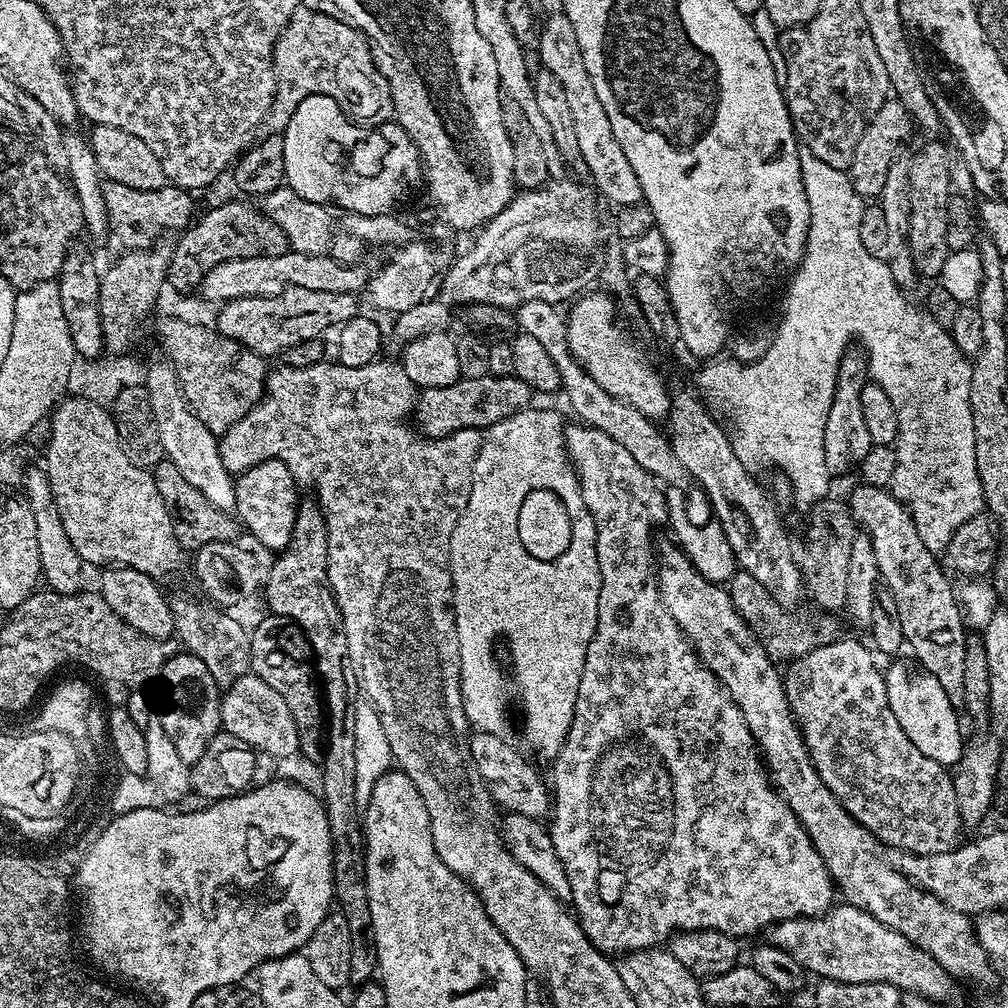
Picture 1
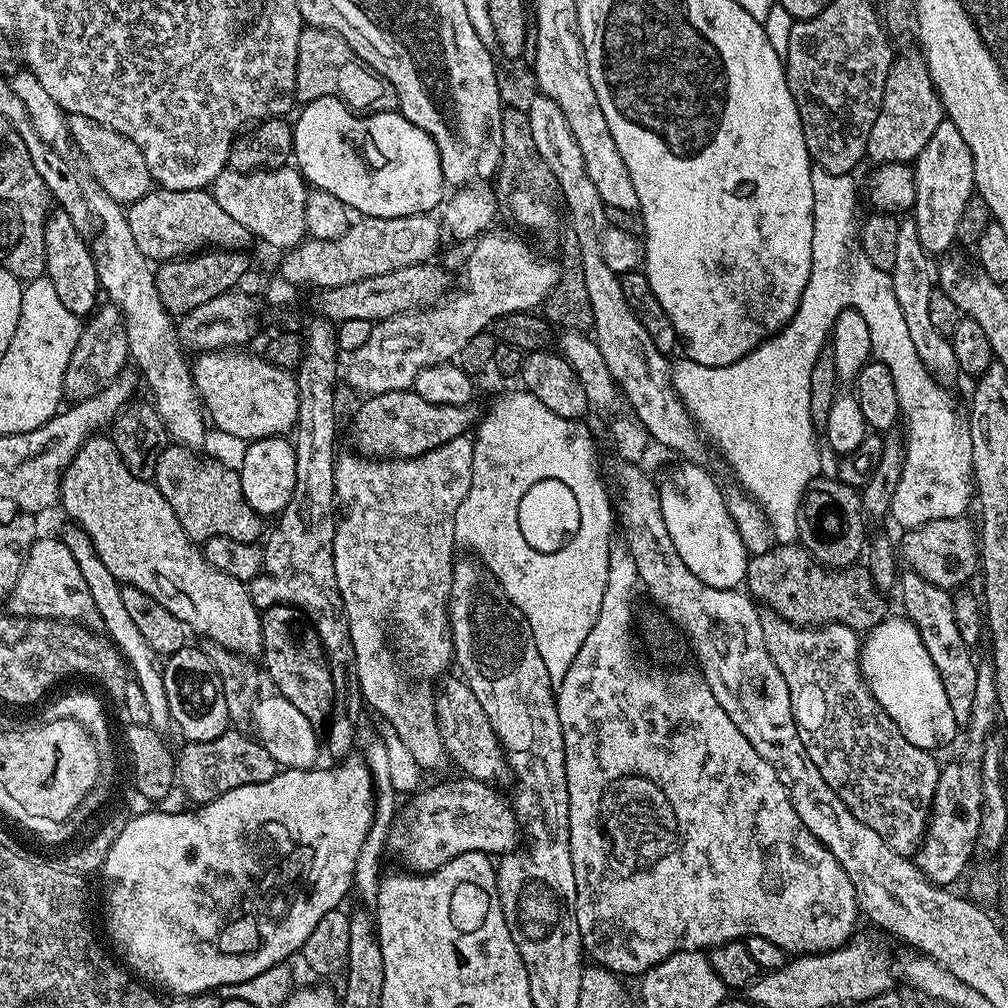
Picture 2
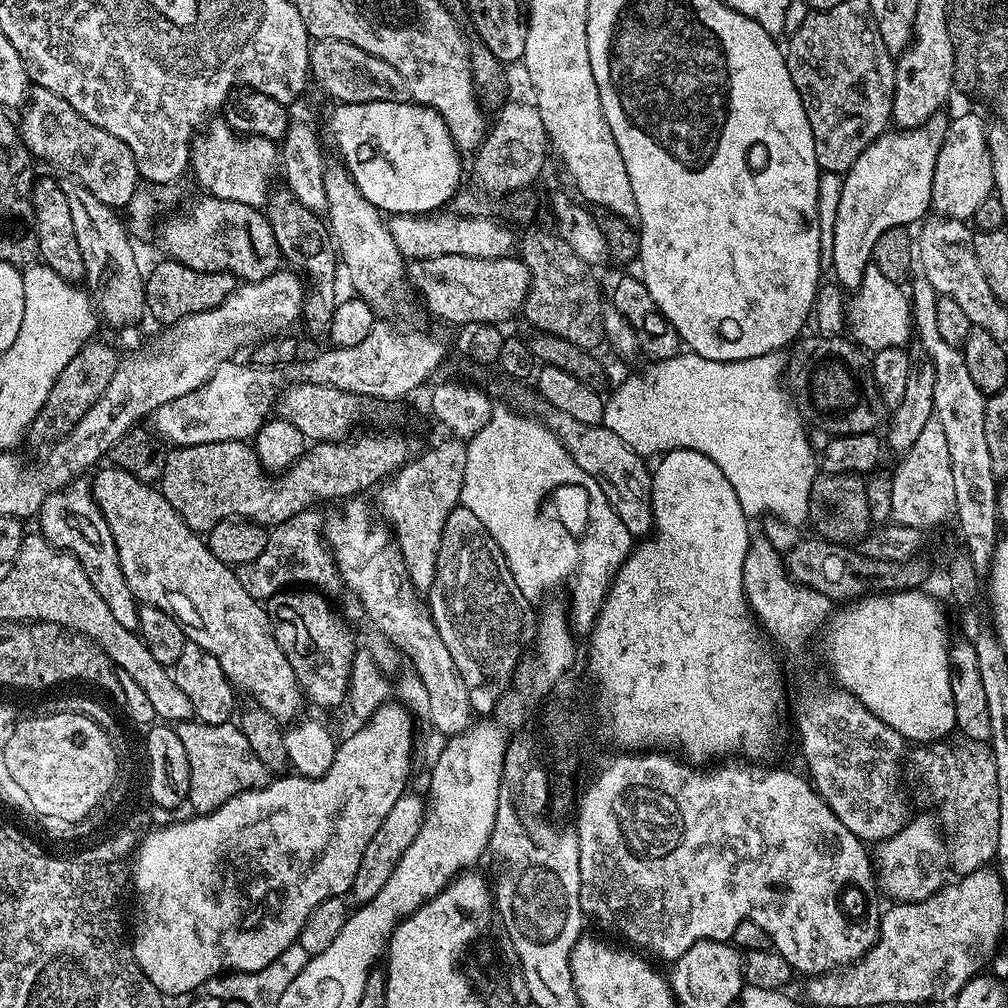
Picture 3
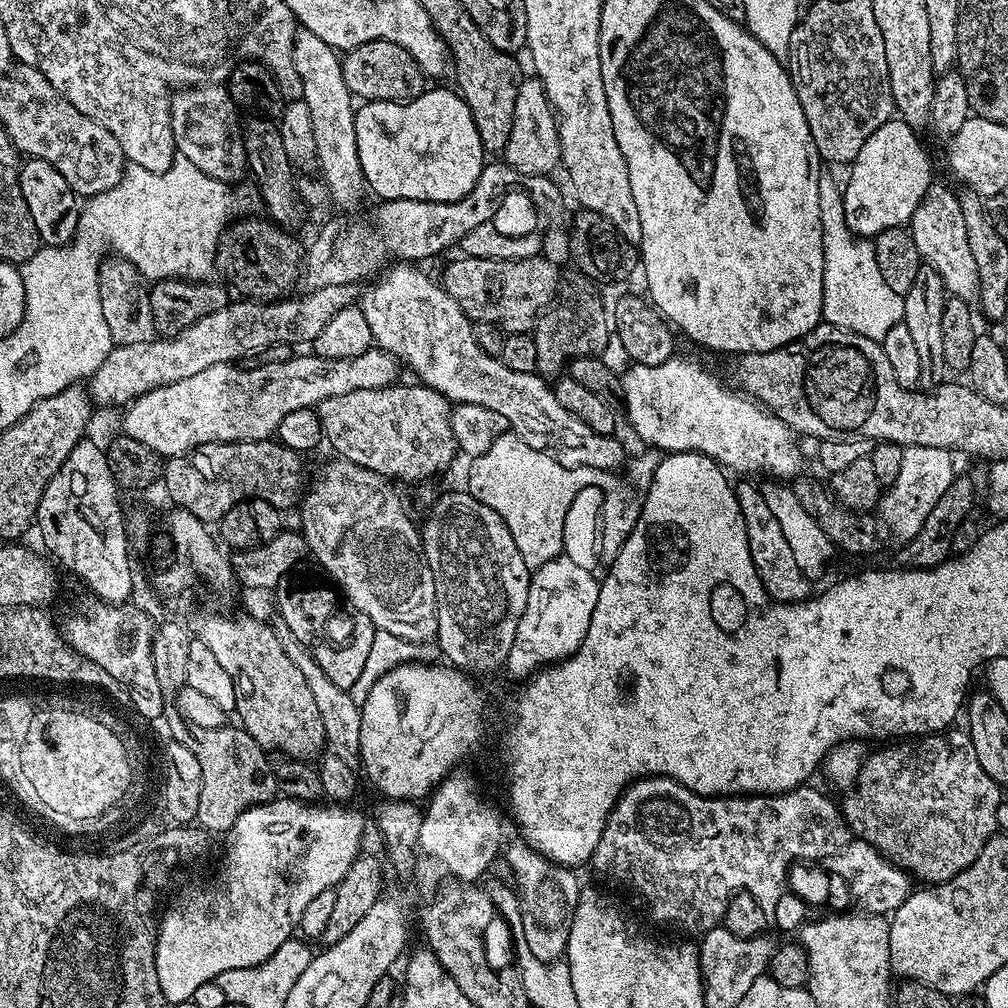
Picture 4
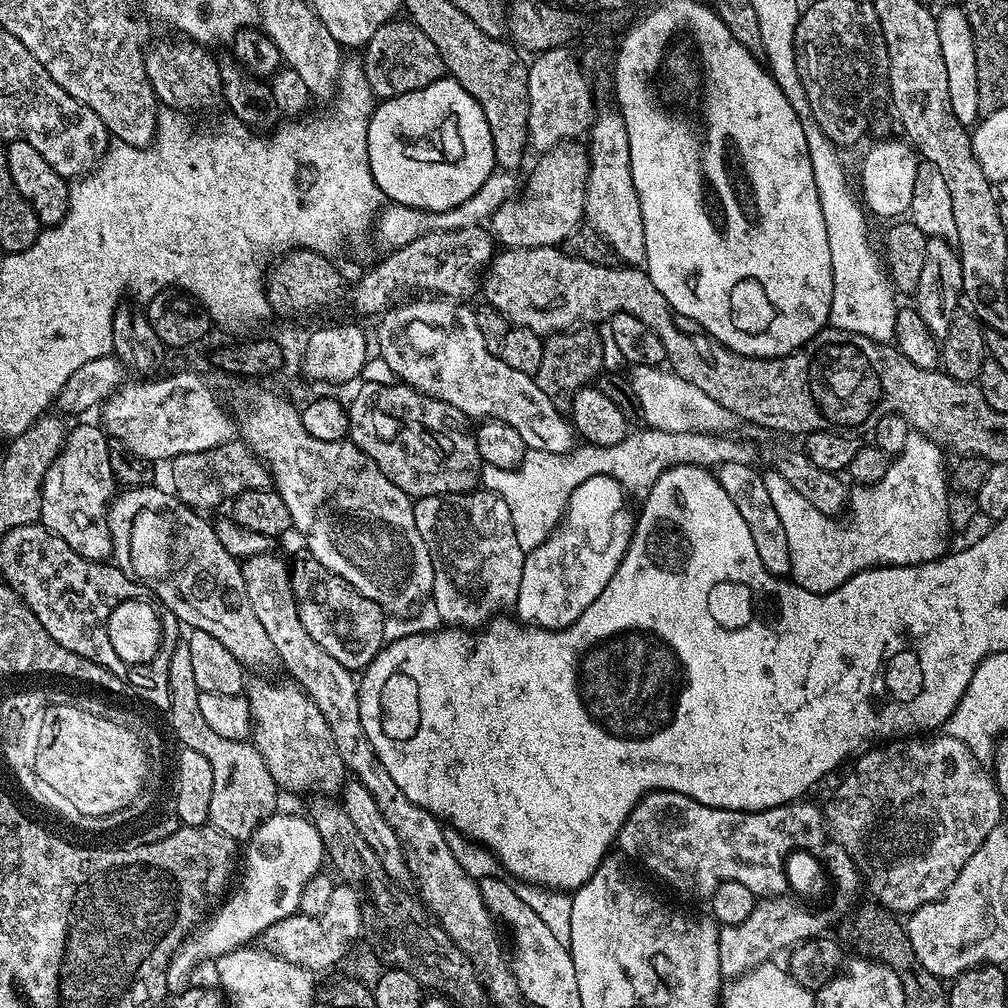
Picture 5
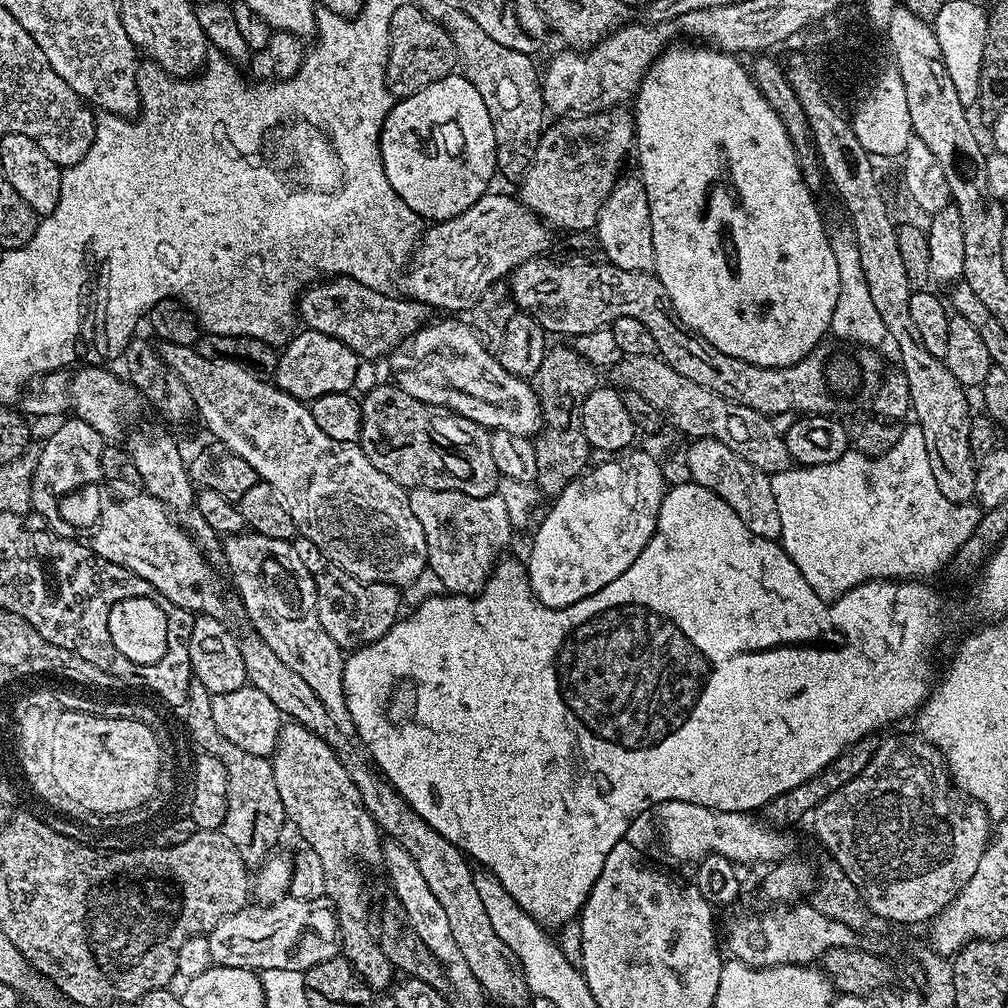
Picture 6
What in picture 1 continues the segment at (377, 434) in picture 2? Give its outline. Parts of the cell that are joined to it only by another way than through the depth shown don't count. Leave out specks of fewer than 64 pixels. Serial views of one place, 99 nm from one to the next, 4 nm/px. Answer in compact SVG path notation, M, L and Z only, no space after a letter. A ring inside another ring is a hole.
M486 375L469 380L461 378L445 388L423 389L416 398L414 424L421 436L429 436L432 440L446 438L458 430L471 428L487 430L529 407L533 403L532 399L534 399L532 387L519 380L516 375L508 377Z

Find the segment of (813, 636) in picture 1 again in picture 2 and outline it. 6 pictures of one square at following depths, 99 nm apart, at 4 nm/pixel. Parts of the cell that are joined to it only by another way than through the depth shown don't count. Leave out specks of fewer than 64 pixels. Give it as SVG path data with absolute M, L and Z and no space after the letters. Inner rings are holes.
M799 542L777 543L769 552L752 556L746 564L746 588L753 600L797 626L841 624L864 634L878 623L877 617L864 616L864 608L871 606L874 593L873 585L866 582L865 569L828 568L819 564Z

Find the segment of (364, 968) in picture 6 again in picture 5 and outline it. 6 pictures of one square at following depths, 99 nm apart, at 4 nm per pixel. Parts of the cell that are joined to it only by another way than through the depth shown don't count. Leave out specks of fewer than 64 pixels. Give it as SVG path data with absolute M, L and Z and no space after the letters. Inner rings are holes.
M256 678L247 685L246 695L252 715L251 743L262 754L262 762L270 769L270 778L274 778L277 789L288 792L308 792L307 794L336 794L346 783L346 769L342 757L338 755L338 746L334 746L334 734L322 718L322 710L306 695L303 688L295 682L275 684L272 678Z

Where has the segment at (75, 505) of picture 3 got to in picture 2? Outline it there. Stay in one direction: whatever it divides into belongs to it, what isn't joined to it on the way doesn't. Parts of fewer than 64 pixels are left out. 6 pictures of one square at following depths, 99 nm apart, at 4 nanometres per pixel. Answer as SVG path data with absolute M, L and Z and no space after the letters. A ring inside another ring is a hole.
M68 526L62 533L62 539L65 546L74 554L74 562L78 562L78 570L82 570L82 578L86 578L86 586L90 586L90 595L94 598L96 612L100 615L100 621L108 638L119 649L127 667L130 669L134 681L142 688L143 695L146 697L147 708L150 709L149 724L157 732L167 733L167 728L173 727L172 715L170 714L170 702L166 702L166 682L164 681L164 666L162 657L146 642L146 638L138 630L138 625L130 619L130 614L126 611L126 605L122 603L122 585L119 580L106 570L102 564L102 558L94 550L94 542L90 542L83 530L78 526Z

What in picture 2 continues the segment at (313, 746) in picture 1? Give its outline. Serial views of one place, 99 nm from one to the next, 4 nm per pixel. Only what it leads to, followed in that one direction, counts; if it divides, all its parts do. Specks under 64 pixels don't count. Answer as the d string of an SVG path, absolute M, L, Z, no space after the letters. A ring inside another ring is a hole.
M276 604L263 613L262 668L267 679L268 676L272 679L272 684L276 687L273 689L294 702L294 707L310 721L310 726L320 730L329 723L332 715L334 682L330 678L328 662L315 631L307 630L300 637L292 636L292 616L294 609L289 604Z

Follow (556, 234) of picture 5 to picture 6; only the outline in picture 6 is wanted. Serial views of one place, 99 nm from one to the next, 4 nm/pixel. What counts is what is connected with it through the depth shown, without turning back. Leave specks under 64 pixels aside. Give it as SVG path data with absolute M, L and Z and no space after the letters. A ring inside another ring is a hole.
M615 106L599 112L572 114L552 122L556 124L549 123L540 136L526 174L519 181L520 203L553 229L564 228L565 233L591 229L605 198L618 183L624 159L634 148L634 116L626 109Z

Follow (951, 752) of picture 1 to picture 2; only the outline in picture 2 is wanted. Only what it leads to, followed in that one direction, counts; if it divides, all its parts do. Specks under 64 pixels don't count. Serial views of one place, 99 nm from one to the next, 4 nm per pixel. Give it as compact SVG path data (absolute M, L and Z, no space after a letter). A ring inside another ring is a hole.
M897 614L889 620L881 619L875 624L863 637L860 649L860 669L864 675L864 681L868 684L870 694L874 694L878 706L882 706L882 710L890 714L898 730L902 730L906 742L914 742L914 746L919 748L937 750L936 748L942 747L947 740L955 738L958 725L954 714L948 708L946 690L942 690L942 678L934 662L930 662L930 654L922 642L922 634L912 625L911 620Z

